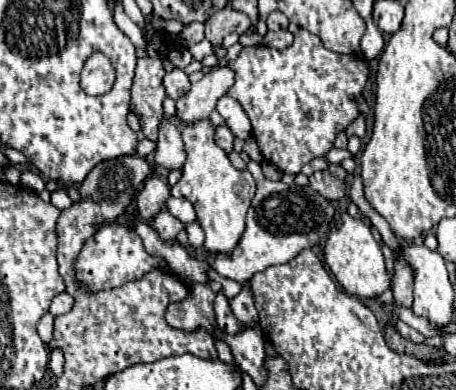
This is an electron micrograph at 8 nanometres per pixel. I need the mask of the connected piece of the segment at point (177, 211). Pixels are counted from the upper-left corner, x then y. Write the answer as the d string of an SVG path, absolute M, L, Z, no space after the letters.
M170 197L168 201L166 201L166 207L170 209L170 213L174 215L174 217L178 217L180 221L196 221L196 213L194 213L194 207L192 207L192 203L190 201L186 201L186 199L176 199L176 197Z

